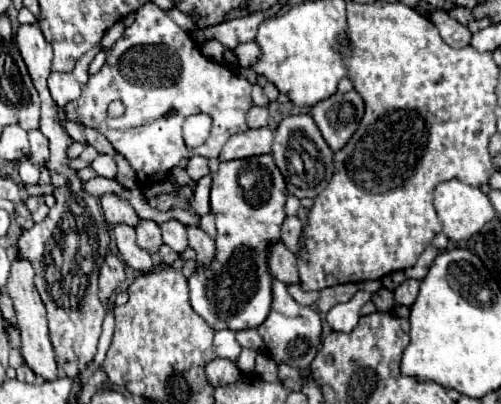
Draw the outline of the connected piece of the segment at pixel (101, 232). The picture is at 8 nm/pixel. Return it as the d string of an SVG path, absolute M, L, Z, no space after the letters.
M20 24L16 30L16 46L42 100L40 132L50 140L50 160L46 168L52 172L52 184L58 186L58 190L54 192L58 202L50 208L50 214L44 222L34 224L32 230L22 232L22 236L18 238L18 252L20 256L28 258L36 270L36 290L40 292L40 298L48 310L50 340L58 366L66 376L74 378L94 360L98 338L102 334L102 322L106 316L106 310L98 300L98 272L108 254L108 224L104 220L100 200L82 190L82 180L76 176L76 170L68 166L70 158L66 156L66 150L70 146L70 136L60 124L58 108L46 84L52 62L50 44L42 36L38 24Z

